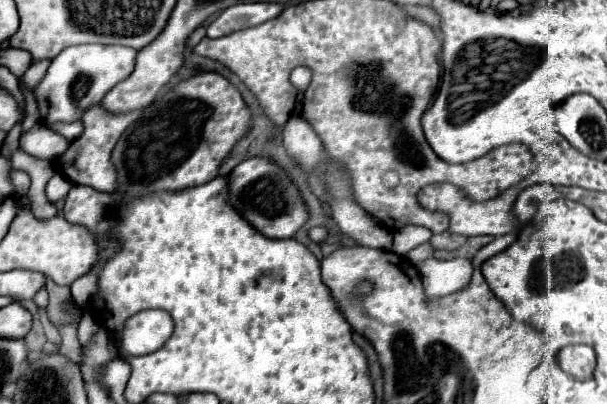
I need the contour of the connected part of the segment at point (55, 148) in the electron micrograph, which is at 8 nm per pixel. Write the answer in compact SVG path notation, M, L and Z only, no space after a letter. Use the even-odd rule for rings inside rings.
M36 124L28 134L22 134L20 148L34 158L58 158L68 150L70 142L56 132Z

